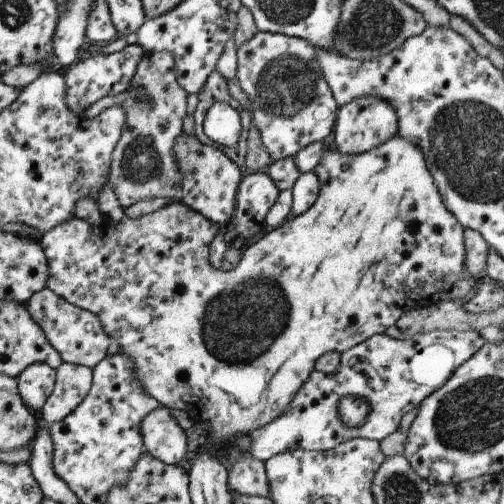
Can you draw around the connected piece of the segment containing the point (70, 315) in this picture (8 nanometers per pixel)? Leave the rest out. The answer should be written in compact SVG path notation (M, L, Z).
M46 287L33 294L25 305L32 318L36 319L36 324L44 330L46 340L51 342L60 354L63 363L94 368L107 357L111 339L104 332L104 326L100 324L100 318L96 318L96 314L70 304Z

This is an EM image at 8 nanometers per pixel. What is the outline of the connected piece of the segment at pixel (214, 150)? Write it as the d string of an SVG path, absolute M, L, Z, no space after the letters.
M184 132L176 138L172 154L176 156L182 172L180 201L224 229L233 218L236 208L236 194L242 182L239 166L219 146L200 142L195 135Z

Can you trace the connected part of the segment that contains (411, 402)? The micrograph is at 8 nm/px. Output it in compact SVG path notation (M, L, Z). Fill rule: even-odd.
M435 330L407 339L395 339L385 332L375 334L341 353L337 372L312 372L284 414L250 432L252 442L247 454L267 461L285 450L326 452L353 438L383 441L398 430L404 414L420 406L431 392L442 388L454 370L471 359L486 342L476 330ZM344 396L354 396L368 402L370 410L362 426L348 428L341 424L337 404Z

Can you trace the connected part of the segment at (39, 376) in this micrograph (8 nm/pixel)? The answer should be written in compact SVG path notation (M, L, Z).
M36 363L28 366L20 376L17 385L24 404L33 410L43 410L44 403L54 390L57 370L48 364Z

